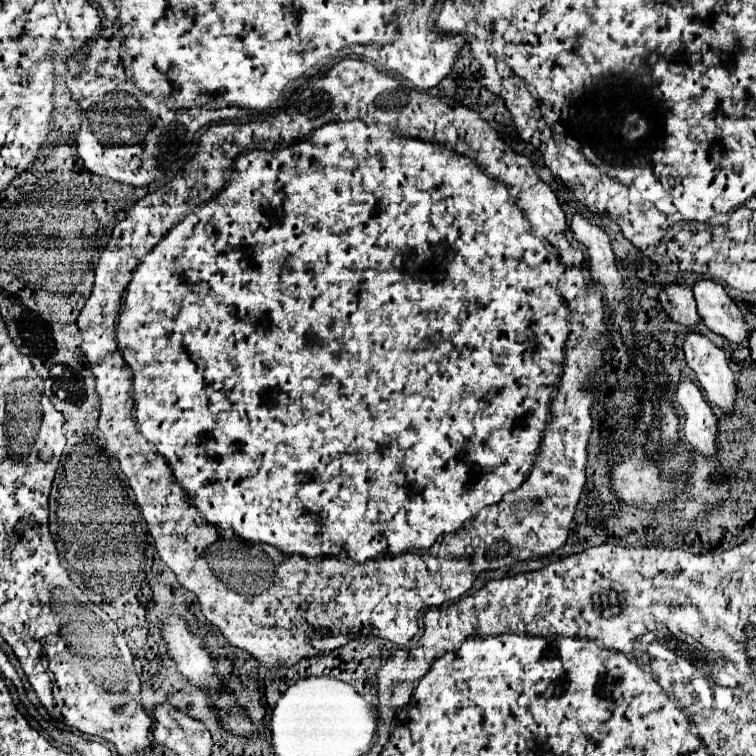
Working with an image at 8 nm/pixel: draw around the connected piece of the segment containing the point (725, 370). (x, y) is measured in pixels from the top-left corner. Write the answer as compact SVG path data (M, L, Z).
M697 331L685 333L683 351L687 365L695 371L707 399L723 411L731 411L735 401L735 375L727 365L725 353Z

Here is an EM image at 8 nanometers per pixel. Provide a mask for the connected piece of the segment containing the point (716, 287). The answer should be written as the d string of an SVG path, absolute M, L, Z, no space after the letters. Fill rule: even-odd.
M701 279L693 285L693 293L697 301L697 313L713 333L735 343L743 343L747 339L749 329L743 321L743 315L719 283Z

